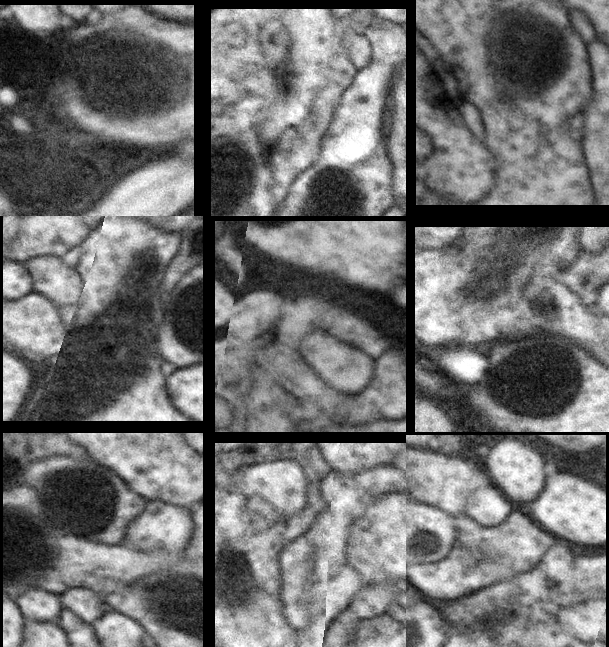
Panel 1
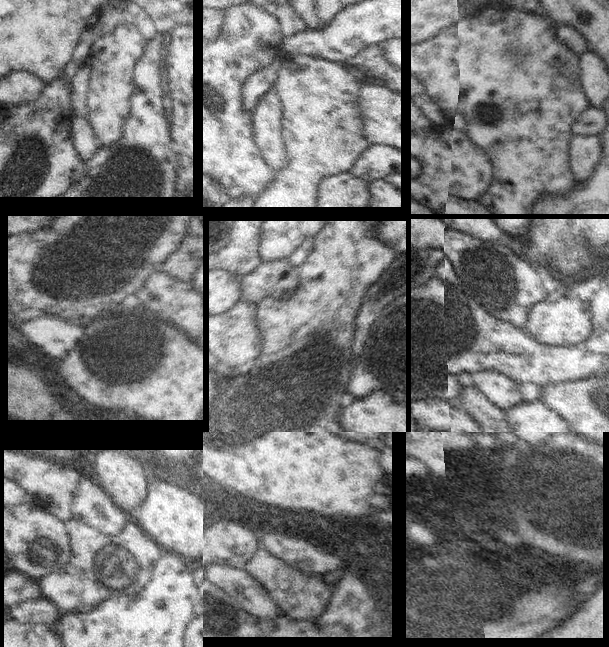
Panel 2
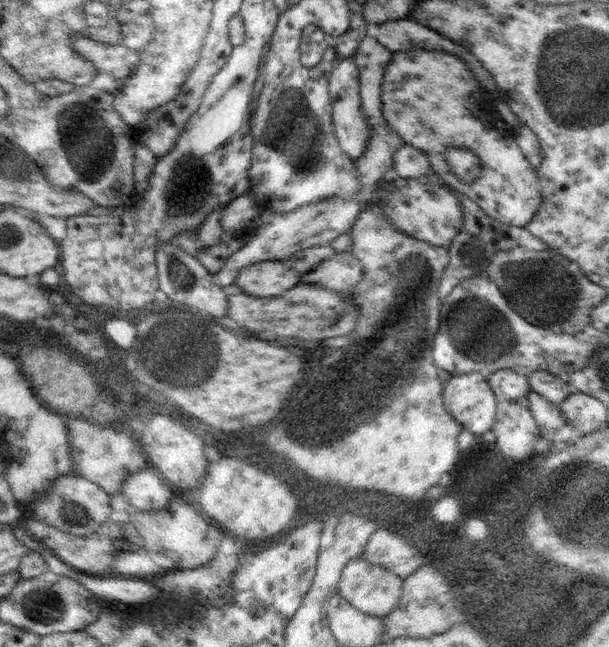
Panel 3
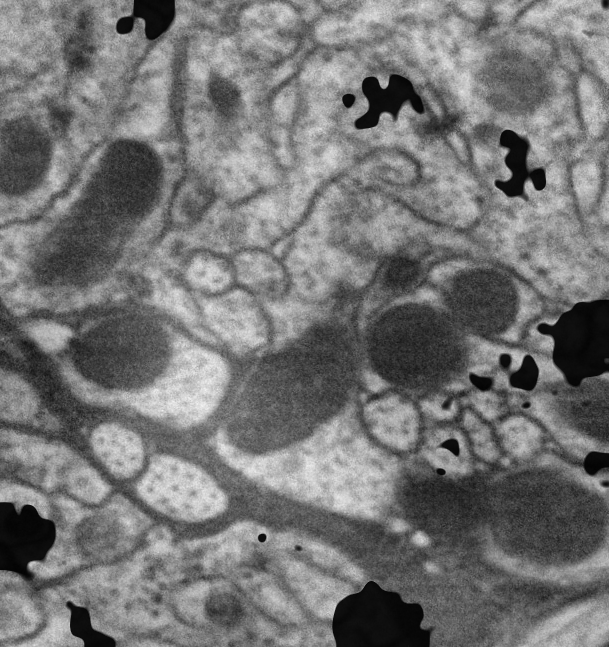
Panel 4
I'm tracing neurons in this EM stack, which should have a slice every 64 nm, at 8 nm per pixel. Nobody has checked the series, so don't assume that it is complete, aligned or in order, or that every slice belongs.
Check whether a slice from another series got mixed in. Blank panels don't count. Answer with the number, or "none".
none

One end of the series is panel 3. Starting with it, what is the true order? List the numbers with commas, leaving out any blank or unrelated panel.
3, 1, 4, 2

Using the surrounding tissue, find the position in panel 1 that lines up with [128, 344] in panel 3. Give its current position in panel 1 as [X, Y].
[481, 379]

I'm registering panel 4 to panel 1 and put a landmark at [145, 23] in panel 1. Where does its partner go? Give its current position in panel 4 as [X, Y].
[557, 467]

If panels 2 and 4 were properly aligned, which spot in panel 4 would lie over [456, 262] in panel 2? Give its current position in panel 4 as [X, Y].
[451, 291]

